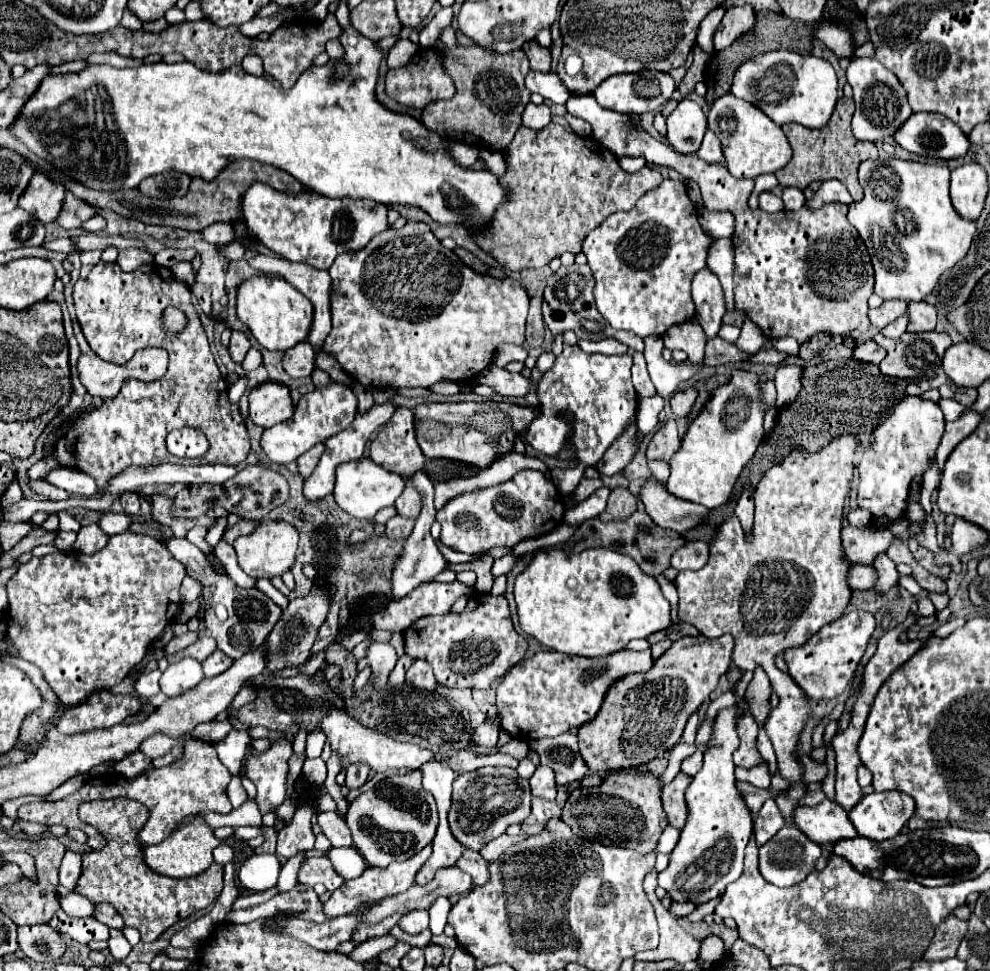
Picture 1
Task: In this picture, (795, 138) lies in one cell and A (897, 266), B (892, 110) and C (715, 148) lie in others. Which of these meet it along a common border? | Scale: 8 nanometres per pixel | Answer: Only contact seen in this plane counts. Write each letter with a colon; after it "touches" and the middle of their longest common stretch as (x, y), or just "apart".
A: touches (857, 177)
B: touches (851, 128)
C: apart

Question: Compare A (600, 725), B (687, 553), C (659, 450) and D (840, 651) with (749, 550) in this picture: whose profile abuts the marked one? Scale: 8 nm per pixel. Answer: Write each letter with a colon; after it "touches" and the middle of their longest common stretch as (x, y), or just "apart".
A: touches (722, 635)
B: touches (700, 567)
C: apart
D: touches (814, 635)

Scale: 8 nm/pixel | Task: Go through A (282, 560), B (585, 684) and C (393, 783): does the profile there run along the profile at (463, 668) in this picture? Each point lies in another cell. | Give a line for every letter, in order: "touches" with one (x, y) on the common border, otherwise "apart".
A: apart
B: touches (512, 669)
C: apart

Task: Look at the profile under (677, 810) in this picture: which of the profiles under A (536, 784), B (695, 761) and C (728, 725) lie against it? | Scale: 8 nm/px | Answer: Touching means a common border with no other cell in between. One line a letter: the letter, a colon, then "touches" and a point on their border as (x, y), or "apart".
A: apart
B: touches (686, 773)
C: touches (686, 803)

